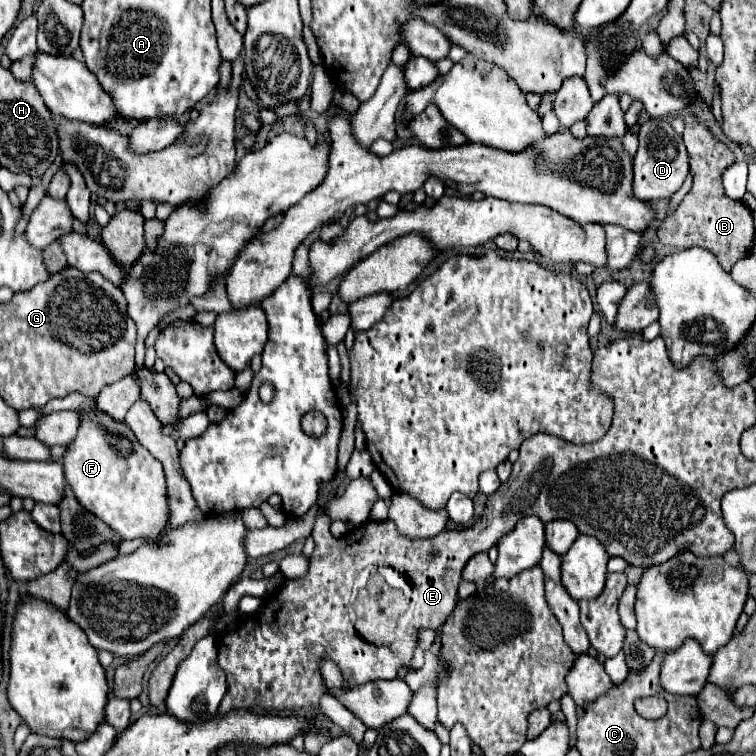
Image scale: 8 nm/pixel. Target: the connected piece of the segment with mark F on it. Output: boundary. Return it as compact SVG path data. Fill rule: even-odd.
M97 408L81 410L79 412L79 432L75 440L67 444L61 464L65 470L65 480L73 488L81 506L85 506L105 524L109 524L123 540L149 538L151 542L155 542L161 538L161 532L169 524L163 468L149 452L145 452L145 448L141 448L139 440L133 436L133 432L129 432L129 426L125 422L119 422L111 418L107 412L101 412Z

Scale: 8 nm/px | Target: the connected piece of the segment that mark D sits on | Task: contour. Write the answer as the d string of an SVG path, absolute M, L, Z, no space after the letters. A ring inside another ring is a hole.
M669 120L643 122L641 130L639 130L639 150L633 158L633 192L635 192L635 196L639 200L645 200L645 202L669 198L671 194L675 194L683 186L687 174L689 174L689 154L687 154L687 148L685 148L681 136L671 128L671 122Z

